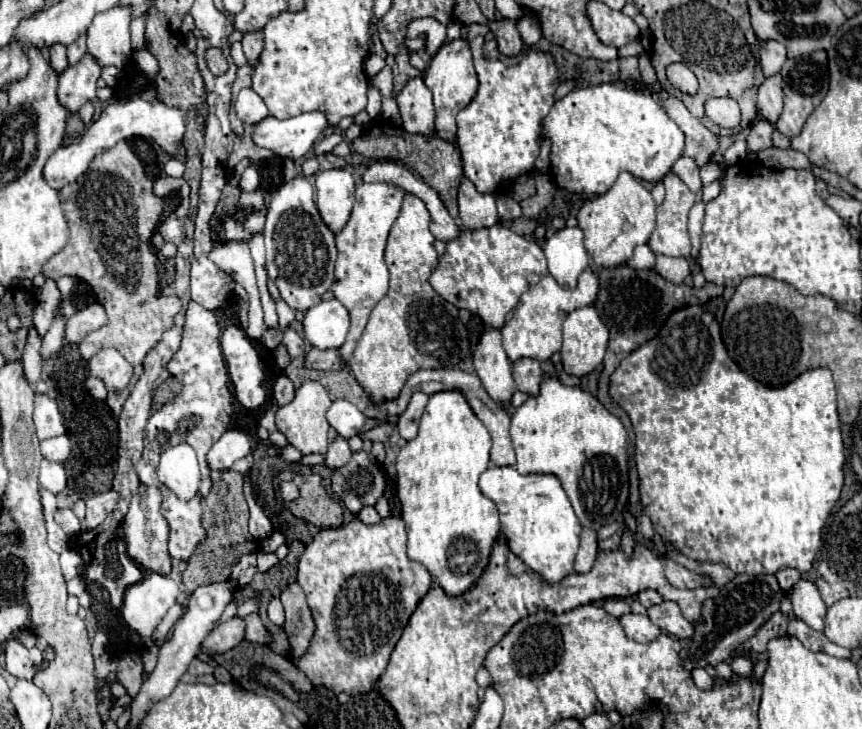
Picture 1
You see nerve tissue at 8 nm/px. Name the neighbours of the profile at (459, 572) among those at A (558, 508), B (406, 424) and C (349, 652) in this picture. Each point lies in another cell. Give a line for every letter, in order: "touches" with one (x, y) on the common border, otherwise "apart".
A: touches (490, 498)
B: touches (419, 421)
C: touches (408, 554)

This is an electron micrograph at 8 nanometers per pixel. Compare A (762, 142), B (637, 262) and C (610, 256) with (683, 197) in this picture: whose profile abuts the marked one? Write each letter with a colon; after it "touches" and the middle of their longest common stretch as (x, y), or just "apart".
A: apart
B: touches (651, 249)
C: touches (655, 224)

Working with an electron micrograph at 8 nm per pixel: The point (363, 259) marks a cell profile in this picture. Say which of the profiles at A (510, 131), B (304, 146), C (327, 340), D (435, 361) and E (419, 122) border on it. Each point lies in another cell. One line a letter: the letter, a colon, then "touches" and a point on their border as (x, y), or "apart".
A: apart
B: apart
C: touches (349, 319)
D: touches (388, 273)
E: apart

